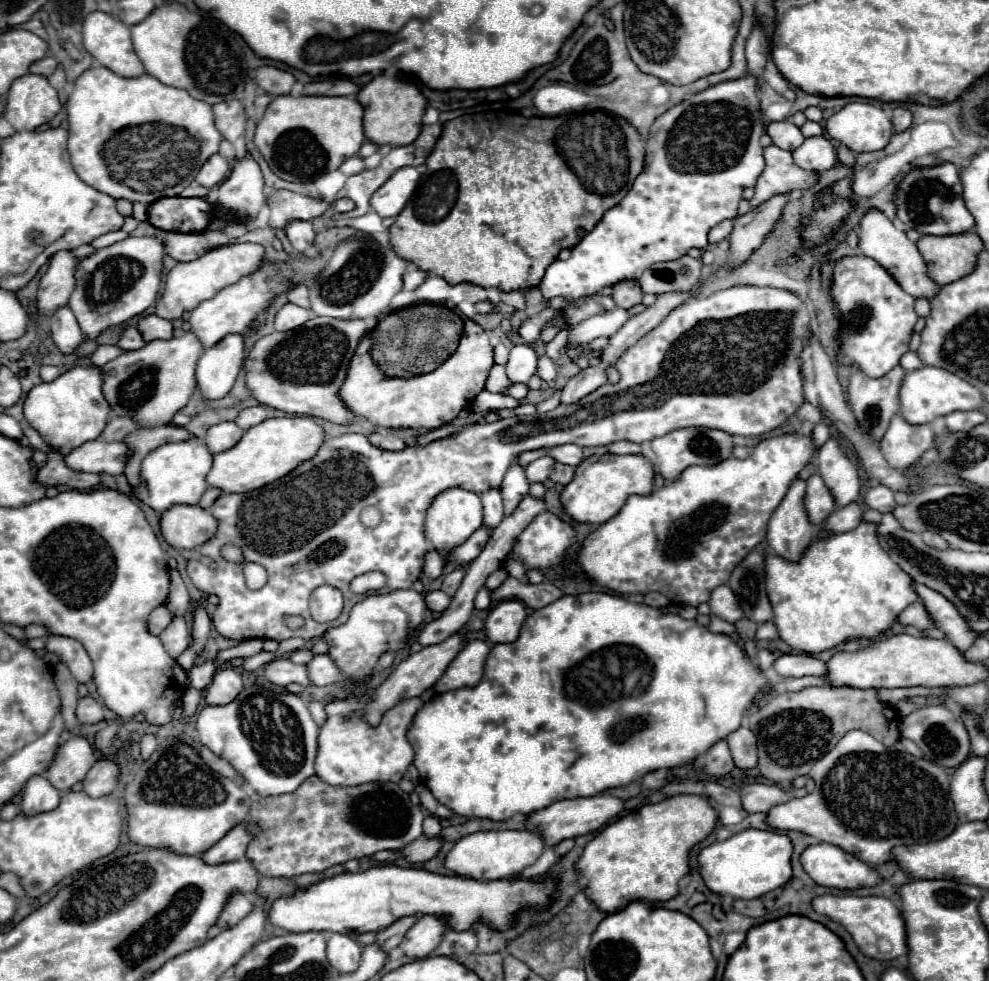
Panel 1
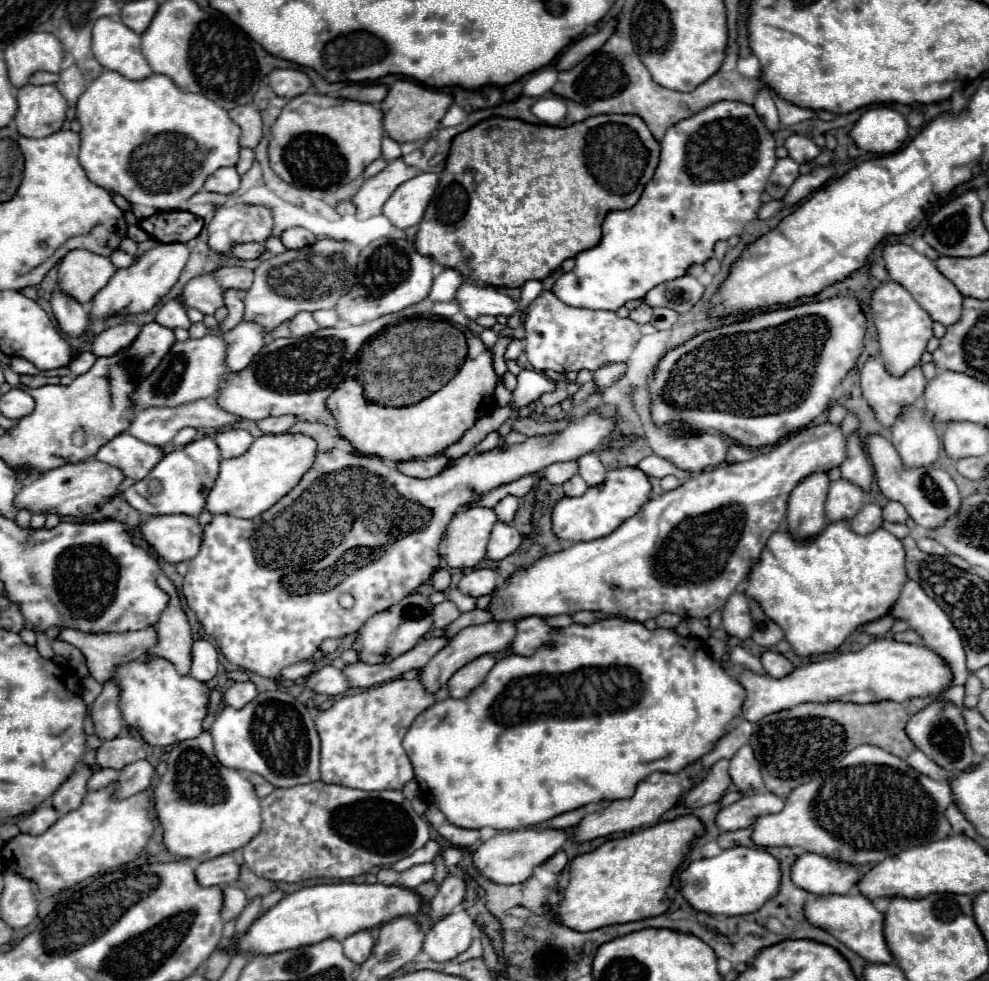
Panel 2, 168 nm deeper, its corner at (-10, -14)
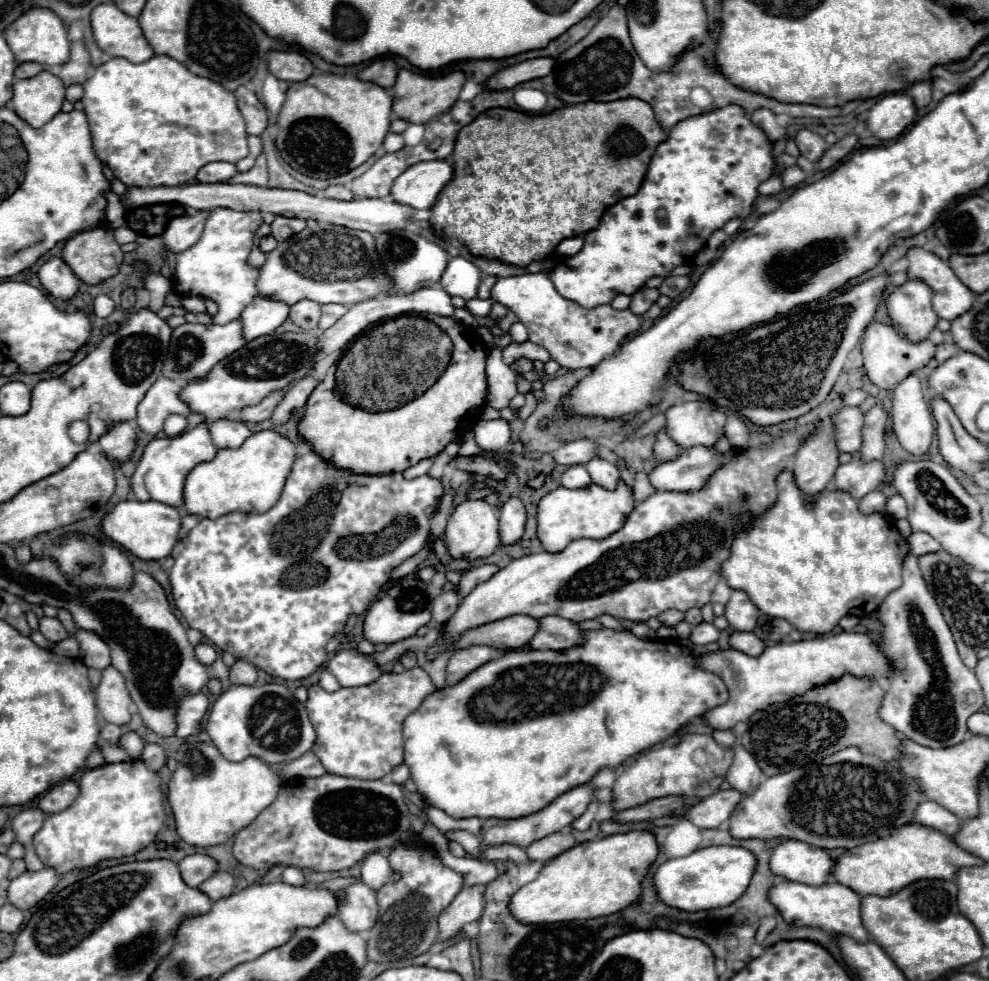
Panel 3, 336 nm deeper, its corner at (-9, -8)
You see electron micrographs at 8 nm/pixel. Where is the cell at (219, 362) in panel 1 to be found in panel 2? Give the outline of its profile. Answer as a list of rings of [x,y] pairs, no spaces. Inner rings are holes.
[[[240,322],[234,330],[222,334],[228,344],[228,370],[242,370],[242,366],[248,366],[254,354],[264,346],[264,336],[266,332],[256,322]]]

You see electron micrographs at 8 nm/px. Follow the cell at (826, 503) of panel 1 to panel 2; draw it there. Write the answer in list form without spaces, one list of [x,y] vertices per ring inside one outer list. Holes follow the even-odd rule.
[[[836,480],[830,484],[826,500],[826,516],[830,520],[850,520],[864,506],[866,492],[850,480]]]

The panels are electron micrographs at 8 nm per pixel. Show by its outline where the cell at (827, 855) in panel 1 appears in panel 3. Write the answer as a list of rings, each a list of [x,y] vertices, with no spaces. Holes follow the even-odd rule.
[[[785,840],[775,846],[769,862],[773,874],[809,886],[825,884],[833,874],[833,864],[835,860],[823,848],[799,840]]]

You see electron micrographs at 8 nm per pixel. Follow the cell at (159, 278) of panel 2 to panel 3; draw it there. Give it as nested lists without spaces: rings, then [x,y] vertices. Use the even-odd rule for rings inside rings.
[[[193,212],[173,218],[173,222],[167,226],[163,234],[163,244],[175,254],[191,248],[199,240],[207,216],[209,212]]]

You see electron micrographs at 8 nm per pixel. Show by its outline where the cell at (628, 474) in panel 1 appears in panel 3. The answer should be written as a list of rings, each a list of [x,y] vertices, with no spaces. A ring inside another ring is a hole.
[[[619,480],[615,490],[601,488],[597,484],[589,484],[579,490],[569,488],[557,488],[541,498],[539,510],[537,510],[537,536],[547,552],[559,552],[563,550],[571,540],[577,538],[607,538],[609,534],[617,532],[629,512],[633,510],[633,490],[627,486],[625,480]]]

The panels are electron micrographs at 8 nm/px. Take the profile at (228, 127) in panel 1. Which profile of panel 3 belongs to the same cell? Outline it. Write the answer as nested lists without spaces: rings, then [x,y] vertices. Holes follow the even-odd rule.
[[[239,86],[235,90],[235,98],[237,98],[237,108],[245,118],[247,134],[259,136],[267,128],[267,110],[265,110],[265,106],[257,100],[255,92],[251,92],[247,86]]]

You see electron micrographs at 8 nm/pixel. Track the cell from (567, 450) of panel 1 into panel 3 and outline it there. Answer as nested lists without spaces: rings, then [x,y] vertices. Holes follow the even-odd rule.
[[[595,456],[593,460],[589,460],[589,462],[585,464],[585,468],[587,468],[587,472],[589,472],[589,476],[591,476],[591,480],[593,480],[595,484],[599,484],[599,486],[603,486],[603,488],[609,488],[609,490],[615,488],[617,480],[621,478],[617,466],[609,464],[607,460],[603,460],[603,458],[599,458],[599,456]]]

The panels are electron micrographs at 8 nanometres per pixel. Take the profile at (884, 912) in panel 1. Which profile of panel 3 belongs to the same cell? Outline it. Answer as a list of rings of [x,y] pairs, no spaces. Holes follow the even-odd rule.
[[[829,880],[823,886],[807,886],[799,882],[783,882],[775,884],[769,890],[769,900],[779,908],[785,922],[795,926],[815,926],[829,934],[843,934],[857,942],[869,942],[869,932],[861,924],[861,896],[851,888]]]

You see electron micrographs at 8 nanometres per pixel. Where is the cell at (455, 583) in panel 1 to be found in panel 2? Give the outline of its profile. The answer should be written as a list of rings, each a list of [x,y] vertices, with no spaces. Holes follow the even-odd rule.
[[[472,570],[460,580],[458,590],[462,594],[478,598],[478,596],[490,594],[496,588],[496,582],[498,582],[498,574],[494,570]]]

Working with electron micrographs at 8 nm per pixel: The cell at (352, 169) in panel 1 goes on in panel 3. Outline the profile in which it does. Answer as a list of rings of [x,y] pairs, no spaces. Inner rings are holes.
[[[389,132],[389,134],[385,136],[385,142],[383,142],[383,152],[397,152],[397,150],[401,150],[403,146],[405,146],[405,144],[403,144],[403,136]]]

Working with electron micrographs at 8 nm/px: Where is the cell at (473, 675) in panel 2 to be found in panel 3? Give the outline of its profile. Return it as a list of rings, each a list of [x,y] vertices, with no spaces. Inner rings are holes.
[[[469,646],[465,650],[457,650],[447,664],[447,684],[453,686],[461,682],[465,676],[469,676],[469,672],[477,670],[489,660],[495,660],[497,656],[499,652],[489,646]]]

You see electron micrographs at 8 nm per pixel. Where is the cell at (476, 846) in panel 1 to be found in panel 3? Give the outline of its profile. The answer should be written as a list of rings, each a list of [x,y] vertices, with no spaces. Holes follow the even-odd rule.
[[[583,784],[583,786],[577,786],[565,794],[561,794],[559,798],[555,798],[547,808],[531,814],[531,816],[525,816],[525,818],[517,818],[517,820],[485,820],[483,828],[481,828],[481,842],[485,846],[501,846],[501,844],[515,844],[515,846],[521,846],[521,848],[527,848],[529,844],[549,836],[549,834],[555,834],[567,826],[573,824],[573,820],[577,820],[585,810],[587,810],[587,804],[593,800],[593,788],[591,784]]]

